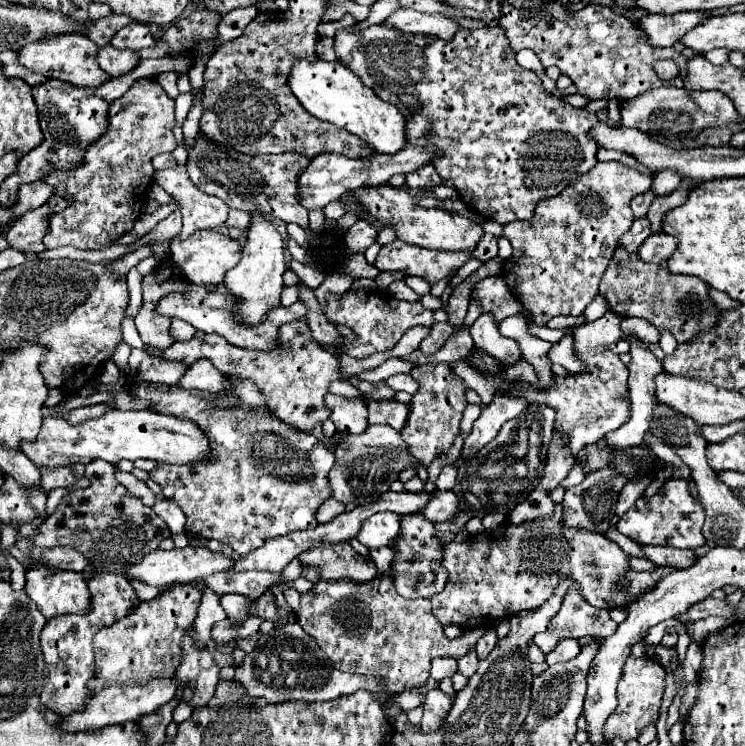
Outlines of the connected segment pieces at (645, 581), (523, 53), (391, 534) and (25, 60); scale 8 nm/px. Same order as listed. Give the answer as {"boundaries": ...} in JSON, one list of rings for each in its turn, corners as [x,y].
{"boundaries":[[[[657,568],[655,572],[633,572],[629,576],[629,590],[645,590],[645,586],[653,586],[665,576],[673,572],[673,568]]],[[[523,49],[516,54],[516,60],[523,68],[532,70],[532,63],[541,63],[537,55],[529,49]]],[[[373,514],[363,522],[357,540],[367,548],[391,546],[391,542],[399,534],[399,518],[399,514]]],[[[57,34],[51,38],[47,36],[43,40],[29,42],[17,52],[19,62],[25,68],[43,74],[45,78],[57,78],[57,80],[71,82],[75,86],[91,86],[91,88],[109,80],[109,76],[97,66],[95,54],[97,54],[97,46],[83,34]]]]}

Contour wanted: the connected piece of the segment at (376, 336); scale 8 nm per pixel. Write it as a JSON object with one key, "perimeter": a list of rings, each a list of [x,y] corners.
{"perimeter":[[[383,292],[327,294],[325,316],[329,318],[329,322],[349,326],[357,334],[355,342],[345,342],[345,346],[349,346],[349,356],[353,358],[365,358],[369,354],[393,348],[403,336],[403,332],[411,326],[417,326],[417,324],[433,326],[433,312],[425,310],[421,302],[401,302]]]}

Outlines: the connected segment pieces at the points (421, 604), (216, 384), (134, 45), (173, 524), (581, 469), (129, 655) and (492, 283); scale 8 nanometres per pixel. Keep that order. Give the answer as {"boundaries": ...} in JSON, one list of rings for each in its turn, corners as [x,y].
{"boundaries":[[[[389,574],[369,582],[319,580],[309,592],[301,594],[297,622],[317,640],[335,670],[375,676],[393,694],[423,686],[429,678],[433,658],[461,658],[481,638],[481,628],[477,628],[449,640],[431,612],[431,602],[425,598],[401,598]]],[[[199,358],[195,364],[189,366],[185,376],[179,380],[179,384],[183,384],[185,388],[217,392],[221,388],[221,380],[223,380],[223,374],[207,358]]],[[[133,22],[133,24],[121,28],[113,36],[111,46],[129,48],[129,50],[141,50],[141,48],[147,48],[147,46],[155,46],[155,38],[151,36],[151,30],[149,30],[147,24]]],[[[157,502],[157,506],[153,506],[153,510],[159,514],[159,518],[163,518],[173,534],[185,534],[185,514],[183,510],[175,504],[175,502]]],[[[577,458],[577,462],[575,462],[573,470],[569,472],[567,480],[565,480],[561,486],[563,486],[563,488],[567,488],[567,486],[573,486],[573,484],[579,484],[579,482],[585,478],[585,466],[587,466],[587,462],[585,462],[585,460],[581,460],[581,458]]],[[[171,586],[157,598],[141,602],[131,614],[113,626],[101,628],[93,638],[95,650],[95,674],[105,682],[133,684],[145,682],[151,676],[169,678],[175,674],[181,662],[181,638],[183,630],[193,626],[201,592],[189,586]]],[[[501,274],[479,280],[473,288],[473,298],[481,302],[483,312],[491,312],[495,316],[495,322],[501,322],[509,314],[517,314],[517,310],[521,310],[519,302],[505,286],[505,280],[501,278]]]]}

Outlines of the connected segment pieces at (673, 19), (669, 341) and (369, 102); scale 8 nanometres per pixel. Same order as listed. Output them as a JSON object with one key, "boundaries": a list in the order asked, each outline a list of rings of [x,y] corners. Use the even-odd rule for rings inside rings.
{"boundaries":[[[[647,14],[641,20],[637,20],[637,30],[641,30],[647,38],[647,42],[651,46],[673,46],[675,42],[679,42],[681,34],[685,34],[685,30],[691,30],[693,26],[697,26],[701,20],[705,18],[705,14]]],[[[665,331],[661,333],[661,337],[659,340],[659,345],[665,354],[672,354],[677,348],[677,342],[674,336],[669,331]]],[[[305,58],[295,60],[287,84],[311,116],[349,130],[381,154],[395,154],[405,146],[405,118],[397,106],[383,102],[373,90],[363,86],[349,68],[341,66],[341,62],[327,62],[321,58],[315,62]]]]}

